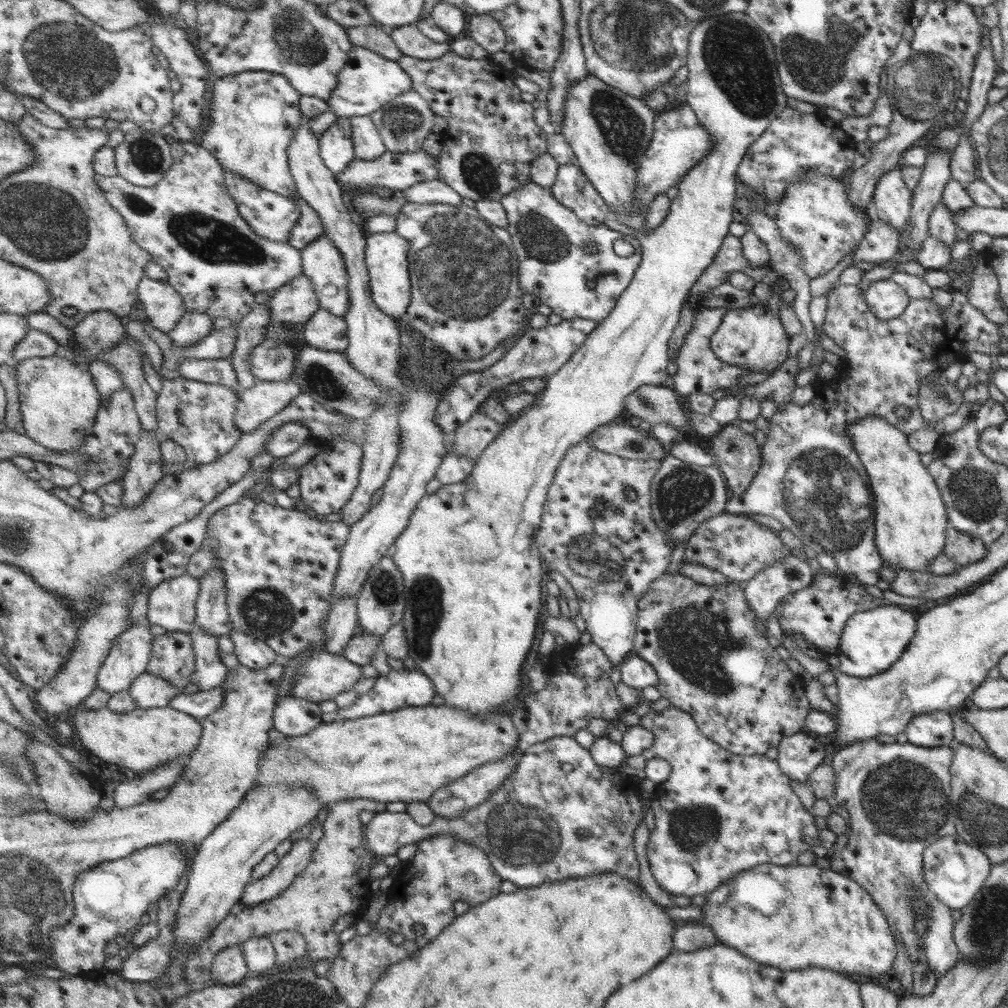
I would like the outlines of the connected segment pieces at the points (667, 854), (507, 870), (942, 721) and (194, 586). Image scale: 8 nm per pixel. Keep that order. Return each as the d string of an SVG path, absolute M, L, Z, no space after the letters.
M673 706L661 712L649 710L647 714L640 719L640 725L647 728L647 730L651 730L656 736L656 744L651 748L654 756L667 759L672 766L670 777L663 783L665 789L657 790L657 796L653 795L651 807L655 814L655 828L650 835L647 860L649 860L649 864L651 864L652 873L657 879L657 882L673 896L683 895L692 897L711 893L717 888L717 885L731 880L732 874L739 873L745 869L753 869L753 866L761 864L773 864L777 866L796 865L795 861L801 852L805 852L805 850L808 850L811 846L815 846L815 844L820 844L818 830L815 827L815 823L813 823L814 816L806 809L803 809L803 805L799 803L799 799L797 799L797 796L791 791L788 776L779 770L778 764L774 760L765 757L765 755L742 757L741 755L733 754L732 751L723 750L717 743L714 743L712 739L705 738L704 735L701 734L691 714Z
M555 737L545 742L539 742L535 745L527 745L524 748L524 755L521 757L516 771L505 781L505 785L501 786L497 792L494 792L487 801L469 812L460 813L455 818L445 818L444 816L436 817L431 827L421 826L421 823L415 822L414 818L407 812L394 813L393 811L385 811L376 813L373 820L366 825L365 838L367 838L367 847L371 852L379 857L397 854L399 848L409 846L411 843L418 843L424 838L438 835L439 833L450 834L471 843L473 846L479 847L488 854L488 858L493 868L501 875L504 880L509 880L518 887L529 888L530 886L541 886L545 882L557 882L558 880L568 880L568 878L583 878L584 876L596 876L604 872L614 872L621 876L627 877L629 880L640 882L641 869L640 863L636 855L636 832L641 824L642 818L645 816L646 806L640 797L642 792L627 776L626 772L621 771L618 775L617 770L603 772L601 765L593 758L589 748L583 748L574 737Z
M931 711L929 714L917 714L907 722L903 733L907 742L924 747L949 747L954 744L952 724L949 712Z
M190 575L171 577L161 582L149 596L148 620L167 631L189 633L196 624L200 579Z

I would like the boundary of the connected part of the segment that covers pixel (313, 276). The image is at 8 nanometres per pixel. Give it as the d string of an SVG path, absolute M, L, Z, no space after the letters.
M327 236L309 244L301 251L304 274L312 281L320 305L344 317L350 307L349 273L341 251Z

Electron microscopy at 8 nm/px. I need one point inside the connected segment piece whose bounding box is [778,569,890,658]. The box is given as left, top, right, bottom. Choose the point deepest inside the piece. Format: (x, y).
(818, 612)

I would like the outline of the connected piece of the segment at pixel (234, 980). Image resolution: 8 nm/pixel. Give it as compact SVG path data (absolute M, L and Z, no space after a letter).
M243 945L228 946L213 961L212 978L219 984L237 984L243 982L249 974Z

